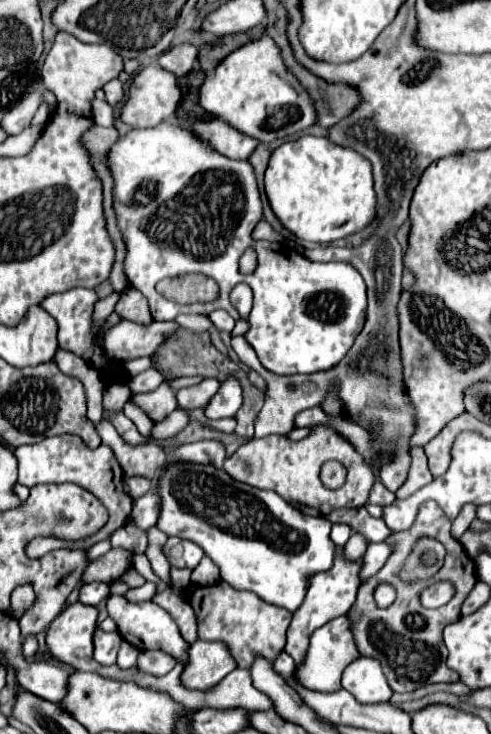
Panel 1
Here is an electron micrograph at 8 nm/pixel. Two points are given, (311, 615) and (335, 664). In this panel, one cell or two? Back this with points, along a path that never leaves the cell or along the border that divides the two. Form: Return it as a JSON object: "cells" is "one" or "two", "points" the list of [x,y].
{"cells":"two","points":[[296,664],[301,663],[304,659],[305,653],[309,648],[311,635],[319,627],[337,617],[348,614]]}

